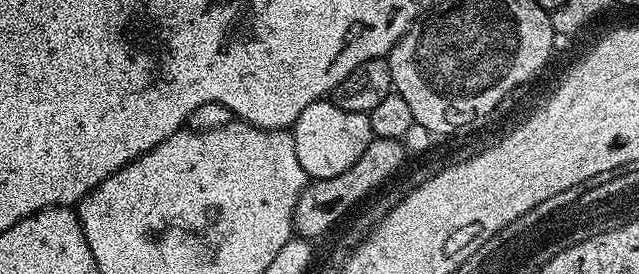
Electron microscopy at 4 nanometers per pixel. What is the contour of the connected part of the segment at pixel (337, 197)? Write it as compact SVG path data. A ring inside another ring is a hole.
M373 137L364 148L364 156L348 168L348 172L340 172L340 176L331 178L315 178L307 181L306 186L298 194L294 208L294 234L307 240L315 240L321 234L326 234L357 202L373 195L382 188L390 178L397 173L402 163L408 158L403 143L397 138ZM374 190L374 191L373 191Z

